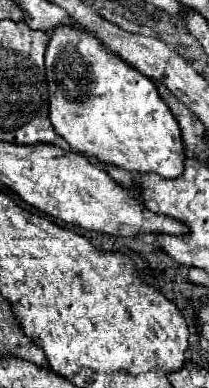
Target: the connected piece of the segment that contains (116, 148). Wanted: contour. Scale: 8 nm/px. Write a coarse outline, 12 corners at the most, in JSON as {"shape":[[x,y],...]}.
{"shape":[[92,33],[46,49],[52,127],[74,151],[176,179],[178,121]]}

